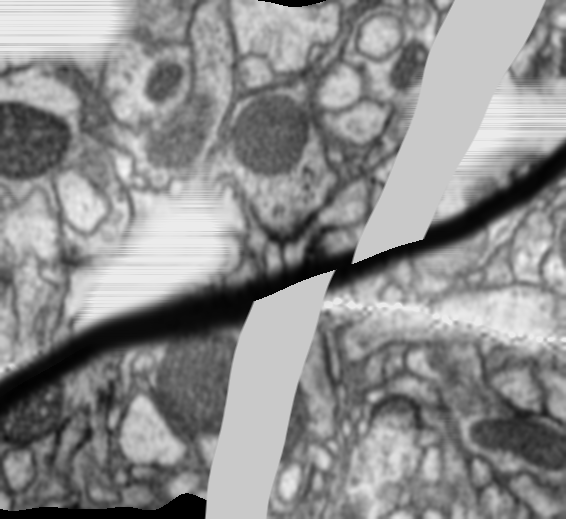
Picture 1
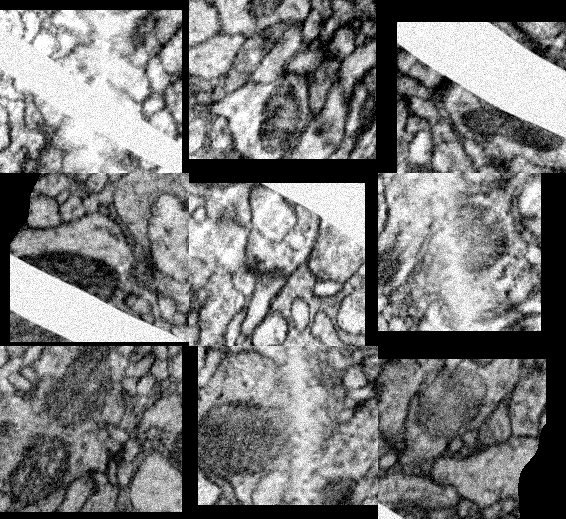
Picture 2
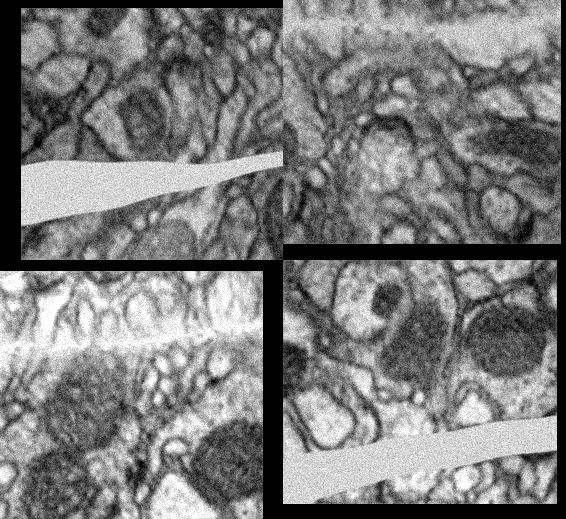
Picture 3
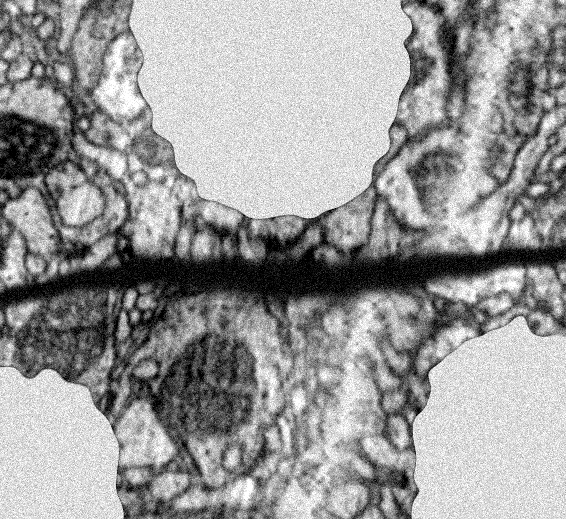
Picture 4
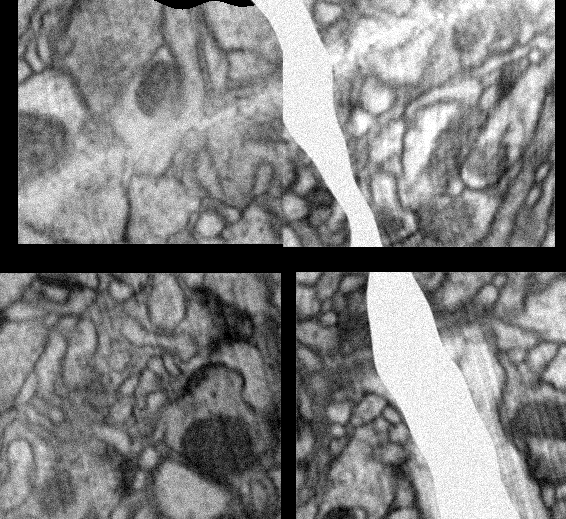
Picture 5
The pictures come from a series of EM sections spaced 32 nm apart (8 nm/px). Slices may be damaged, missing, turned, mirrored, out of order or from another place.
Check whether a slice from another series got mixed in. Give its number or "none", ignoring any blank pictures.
none

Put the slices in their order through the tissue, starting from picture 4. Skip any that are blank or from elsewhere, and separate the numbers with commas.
4, 3, 1, 2, 5

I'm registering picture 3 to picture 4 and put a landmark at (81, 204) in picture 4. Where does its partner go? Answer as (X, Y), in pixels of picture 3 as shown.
(332, 424)

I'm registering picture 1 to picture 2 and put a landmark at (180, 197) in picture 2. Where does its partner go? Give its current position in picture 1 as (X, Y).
(144, 42)

